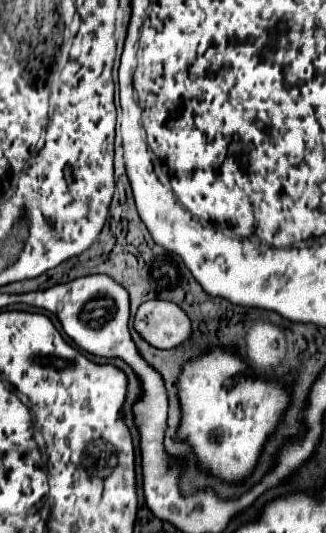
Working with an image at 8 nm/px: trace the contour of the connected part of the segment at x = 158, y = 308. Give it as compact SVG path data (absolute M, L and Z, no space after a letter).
M145 301L133 325L157 349L173 349L191 337L191 319L169 301Z

